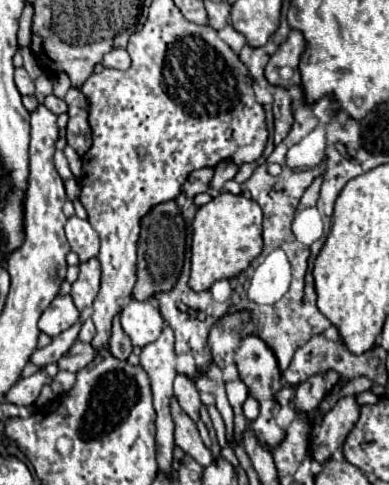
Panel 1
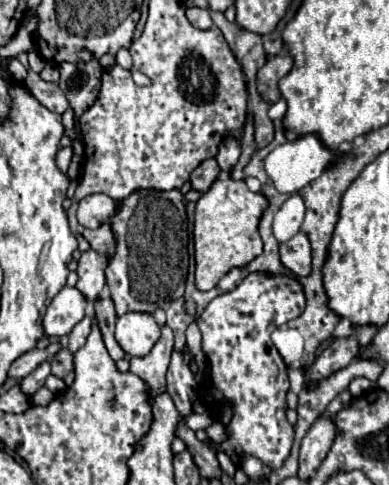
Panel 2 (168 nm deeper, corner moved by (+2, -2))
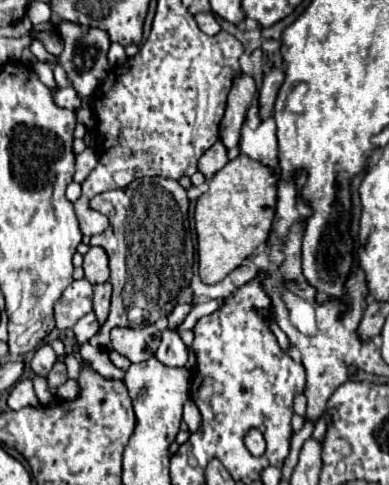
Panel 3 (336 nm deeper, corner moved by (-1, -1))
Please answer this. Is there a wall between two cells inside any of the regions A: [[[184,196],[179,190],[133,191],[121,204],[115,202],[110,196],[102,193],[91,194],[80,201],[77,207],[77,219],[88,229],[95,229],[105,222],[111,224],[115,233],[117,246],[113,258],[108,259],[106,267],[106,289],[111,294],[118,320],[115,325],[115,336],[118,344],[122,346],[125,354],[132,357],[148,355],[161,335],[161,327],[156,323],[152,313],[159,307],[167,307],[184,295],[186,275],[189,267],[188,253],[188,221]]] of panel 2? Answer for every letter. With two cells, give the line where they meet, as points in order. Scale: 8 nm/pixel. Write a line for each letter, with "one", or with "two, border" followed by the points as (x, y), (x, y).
A: two, border (151, 314), (149, 312), (129, 310), (118, 316)

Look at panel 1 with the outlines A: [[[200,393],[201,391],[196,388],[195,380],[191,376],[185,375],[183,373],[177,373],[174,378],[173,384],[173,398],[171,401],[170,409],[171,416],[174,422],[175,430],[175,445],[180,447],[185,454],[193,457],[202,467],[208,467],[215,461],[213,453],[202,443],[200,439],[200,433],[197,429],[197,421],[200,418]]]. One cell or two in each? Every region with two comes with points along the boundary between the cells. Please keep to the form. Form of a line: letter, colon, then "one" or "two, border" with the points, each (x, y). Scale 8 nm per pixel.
A: two, border (172, 398), (182, 410), (195, 422)

